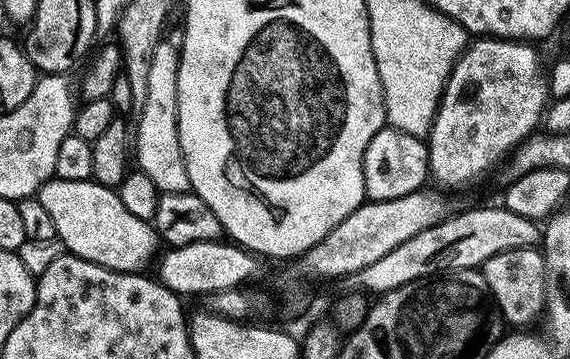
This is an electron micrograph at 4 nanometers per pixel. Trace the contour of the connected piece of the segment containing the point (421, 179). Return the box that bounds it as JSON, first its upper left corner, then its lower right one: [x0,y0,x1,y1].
[363,126,431,203]

